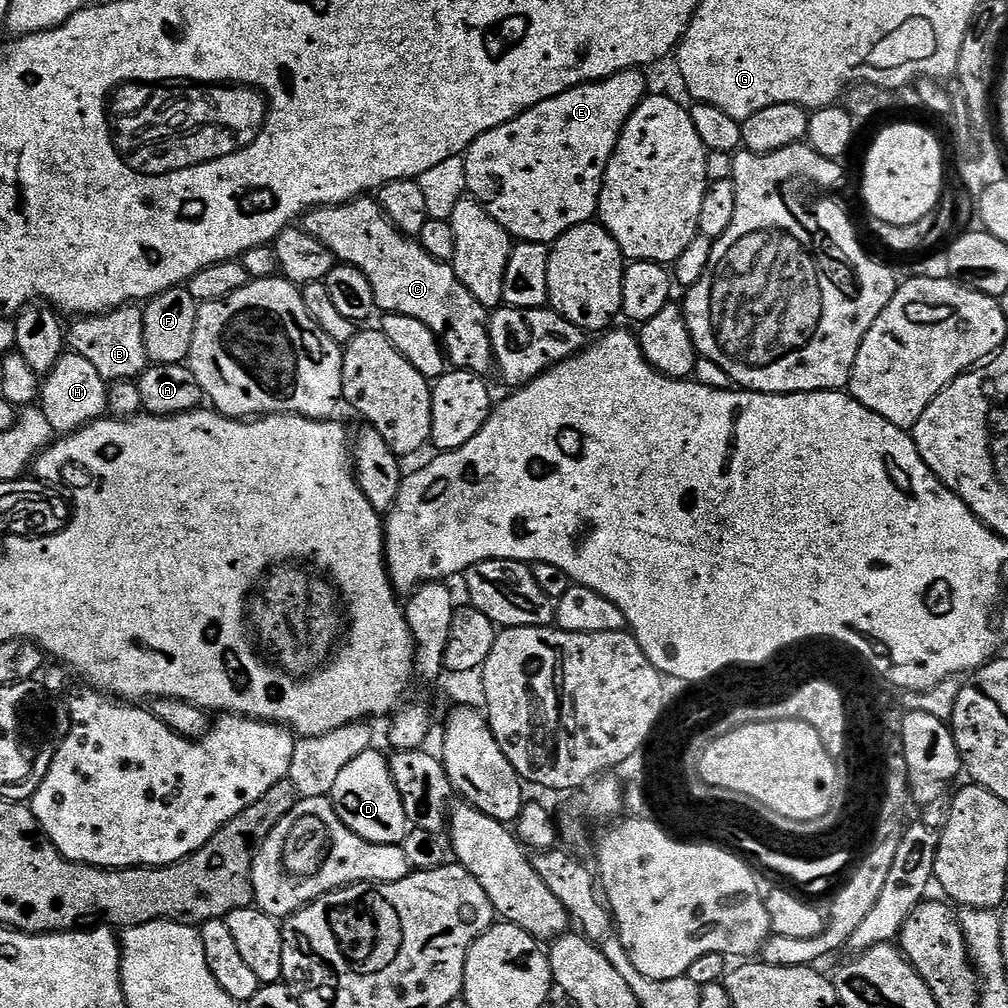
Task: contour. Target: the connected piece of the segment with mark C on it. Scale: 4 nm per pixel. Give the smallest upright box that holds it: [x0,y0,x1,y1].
[302,198,494,377]

